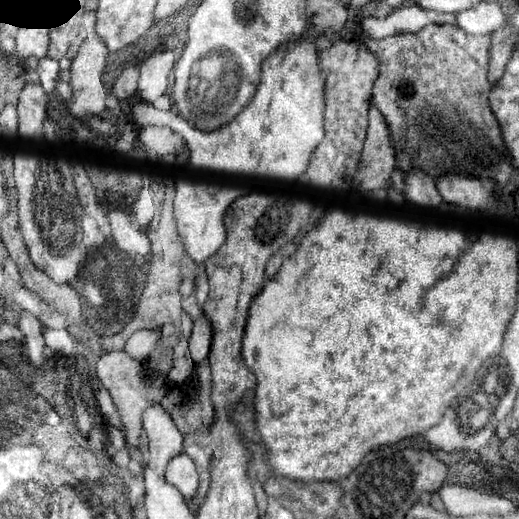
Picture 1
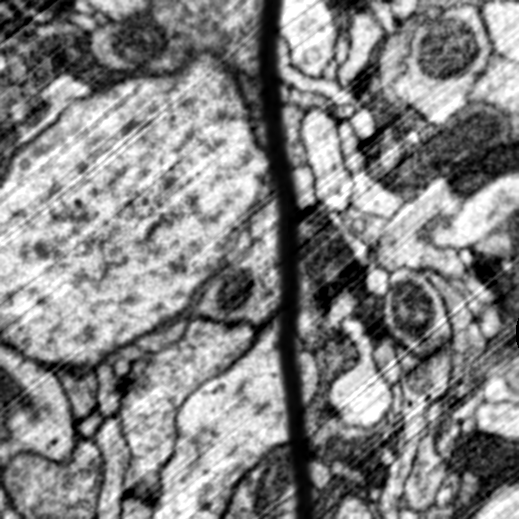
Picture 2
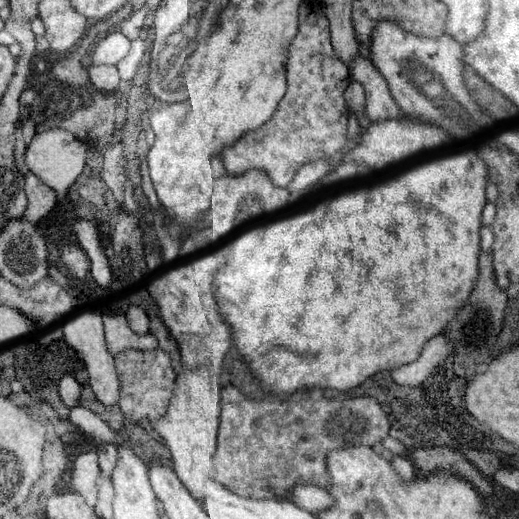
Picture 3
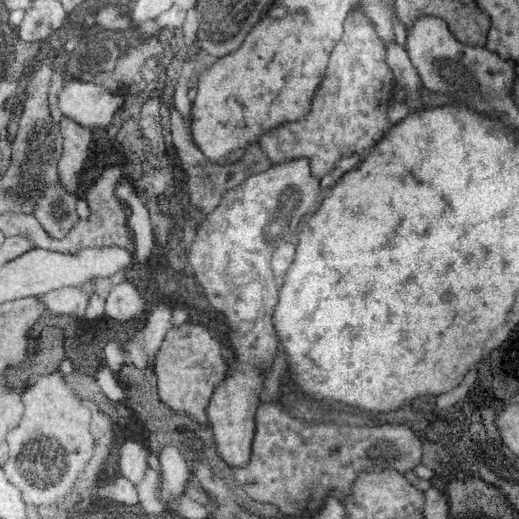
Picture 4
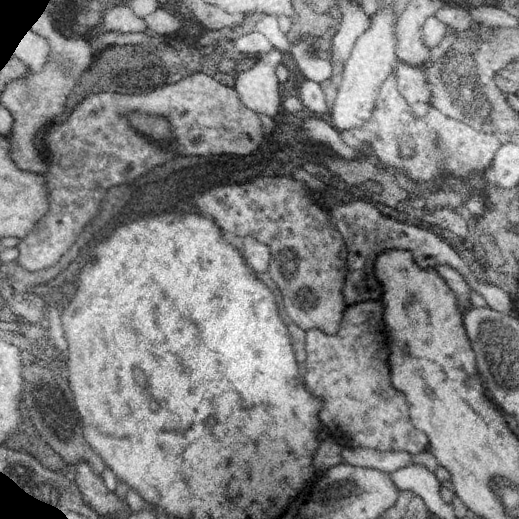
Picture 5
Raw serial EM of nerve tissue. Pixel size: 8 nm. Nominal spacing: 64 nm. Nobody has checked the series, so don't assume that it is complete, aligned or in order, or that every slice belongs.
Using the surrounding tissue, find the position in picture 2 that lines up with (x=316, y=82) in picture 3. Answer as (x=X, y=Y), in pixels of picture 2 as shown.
(x=149, y=417)

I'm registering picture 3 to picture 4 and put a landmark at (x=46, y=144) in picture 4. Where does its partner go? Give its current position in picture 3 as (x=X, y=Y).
(x=7, y=197)

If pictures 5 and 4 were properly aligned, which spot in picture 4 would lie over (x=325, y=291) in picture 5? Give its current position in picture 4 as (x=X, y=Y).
(x=275, y=185)

